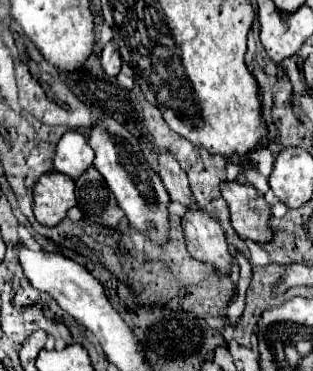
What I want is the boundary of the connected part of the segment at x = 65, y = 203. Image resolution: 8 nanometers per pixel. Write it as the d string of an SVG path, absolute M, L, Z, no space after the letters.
M46 173L42 175L36 185L34 185L34 215L36 215L36 221L44 227L54 227L58 225L64 217L66 217L66 211L70 207L76 205L76 195L74 195L74 181L62 173Z

